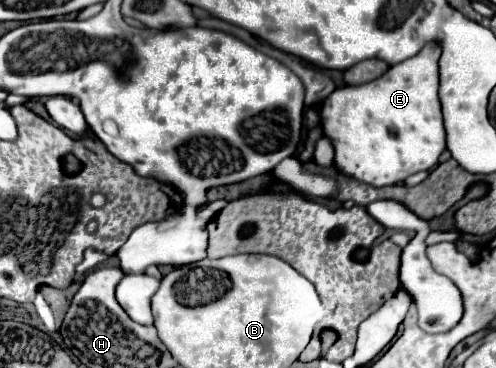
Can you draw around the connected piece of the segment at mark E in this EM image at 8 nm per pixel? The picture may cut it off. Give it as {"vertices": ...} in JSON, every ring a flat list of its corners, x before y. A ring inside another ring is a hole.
{"vertices":[[428,42,416,56,396,66,390,66,388,72,382,74,380,78,360,86,336,88,322,102,320,108,322,128,336,148,334,164,344,174,372,186,388,186,388,184,400,184,416,172,432,170,432,166,438,164,438,156,446,148,446,134,438,102,438,58,440,58,440,44]]}

